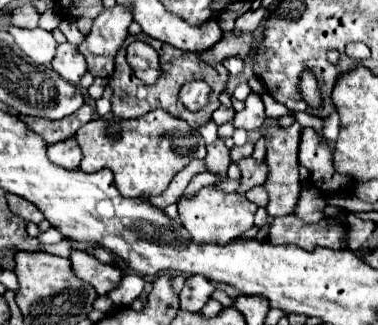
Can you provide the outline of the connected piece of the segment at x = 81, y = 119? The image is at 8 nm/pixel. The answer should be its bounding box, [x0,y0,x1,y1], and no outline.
[17,104,95,144]

